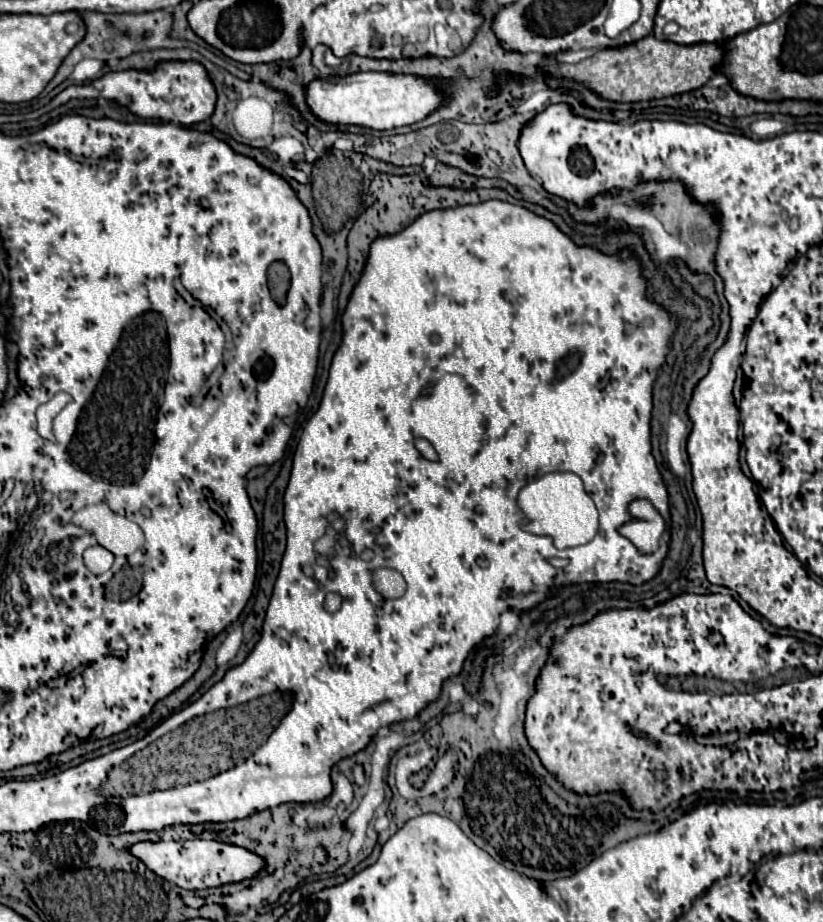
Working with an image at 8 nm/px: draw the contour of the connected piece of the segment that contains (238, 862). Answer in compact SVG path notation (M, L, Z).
M216 840L158 842L158 844L138 842L130 848L130 852L136 858L140 858L154 874L184 890L204 890L204 888L218 888L224 884L236 884L248 878L256 878L260 870L266 868L266 862L258 854Z

